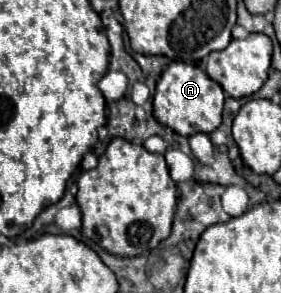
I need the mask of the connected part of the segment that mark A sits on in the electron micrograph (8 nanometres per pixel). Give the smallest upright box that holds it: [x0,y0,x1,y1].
[153,61,223,137]

